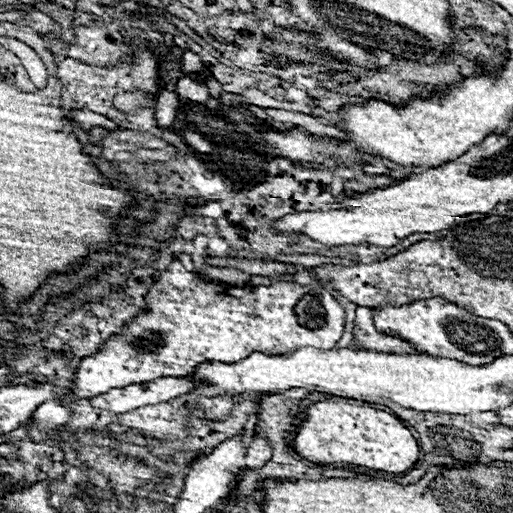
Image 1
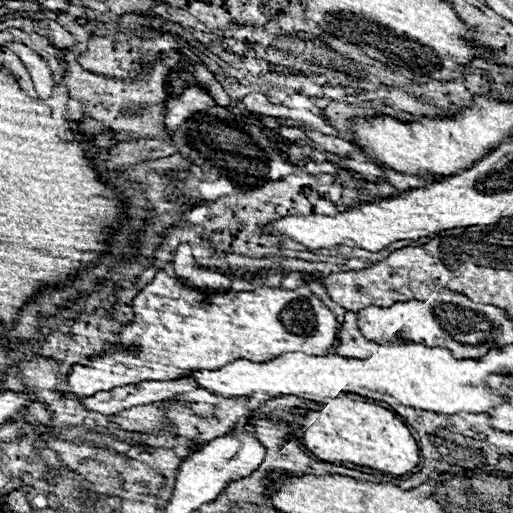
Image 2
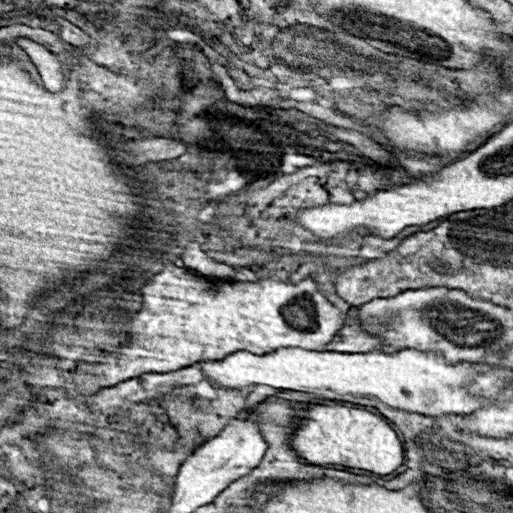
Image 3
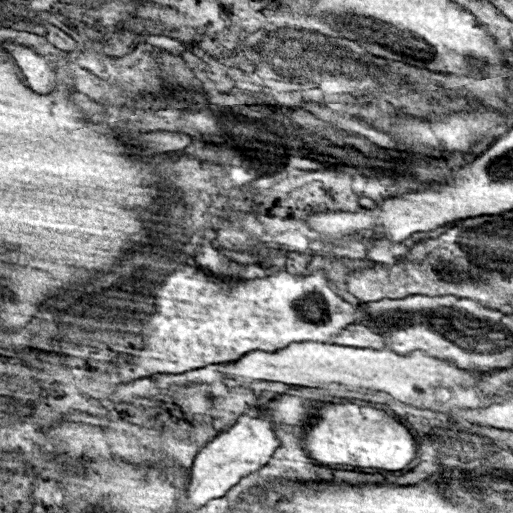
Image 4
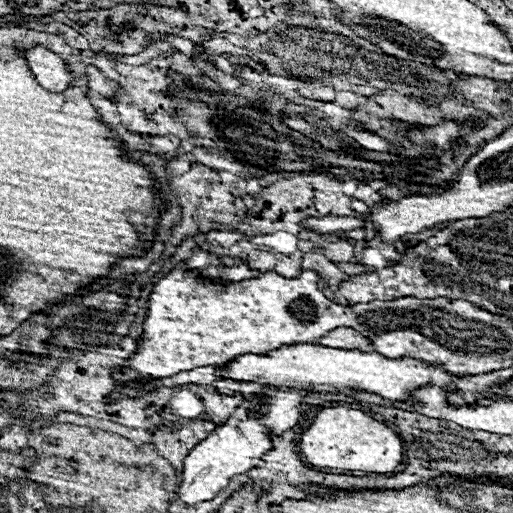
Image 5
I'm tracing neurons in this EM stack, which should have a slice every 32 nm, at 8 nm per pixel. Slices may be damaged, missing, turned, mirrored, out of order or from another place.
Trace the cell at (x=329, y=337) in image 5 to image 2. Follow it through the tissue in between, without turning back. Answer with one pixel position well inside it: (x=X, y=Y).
(x=350, y=343)

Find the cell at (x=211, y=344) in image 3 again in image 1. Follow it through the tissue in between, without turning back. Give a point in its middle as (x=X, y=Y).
(x=189, y=321)

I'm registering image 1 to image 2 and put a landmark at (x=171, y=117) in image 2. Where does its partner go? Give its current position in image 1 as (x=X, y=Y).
(x=165, y=110)

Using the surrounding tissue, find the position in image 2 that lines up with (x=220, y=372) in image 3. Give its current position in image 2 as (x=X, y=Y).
(x=218, y=381)

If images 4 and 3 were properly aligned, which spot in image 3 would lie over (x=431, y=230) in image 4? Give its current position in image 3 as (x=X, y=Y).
(x=423, y=224)

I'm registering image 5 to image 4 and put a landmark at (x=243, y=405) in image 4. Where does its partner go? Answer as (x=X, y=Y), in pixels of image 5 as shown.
(x=233, y=407)

